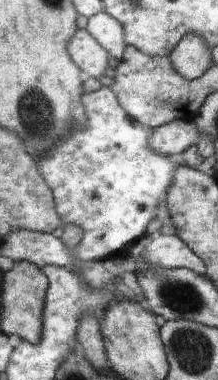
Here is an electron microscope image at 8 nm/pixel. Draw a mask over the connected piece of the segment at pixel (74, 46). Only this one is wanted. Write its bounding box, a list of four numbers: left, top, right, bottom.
[67,29,109,79]

